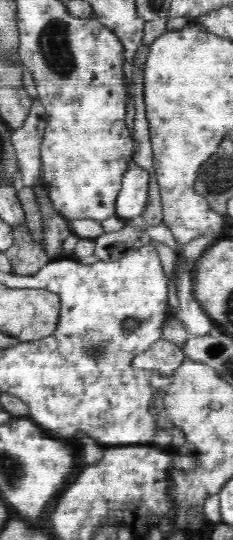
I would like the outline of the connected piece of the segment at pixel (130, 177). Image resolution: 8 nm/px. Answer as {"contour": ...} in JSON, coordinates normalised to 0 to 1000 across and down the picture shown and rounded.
{"contour":[[[567,294],[498,365],[498,400],[554,407],[609,398],[627,383],[639,339],[639,320]]]}

